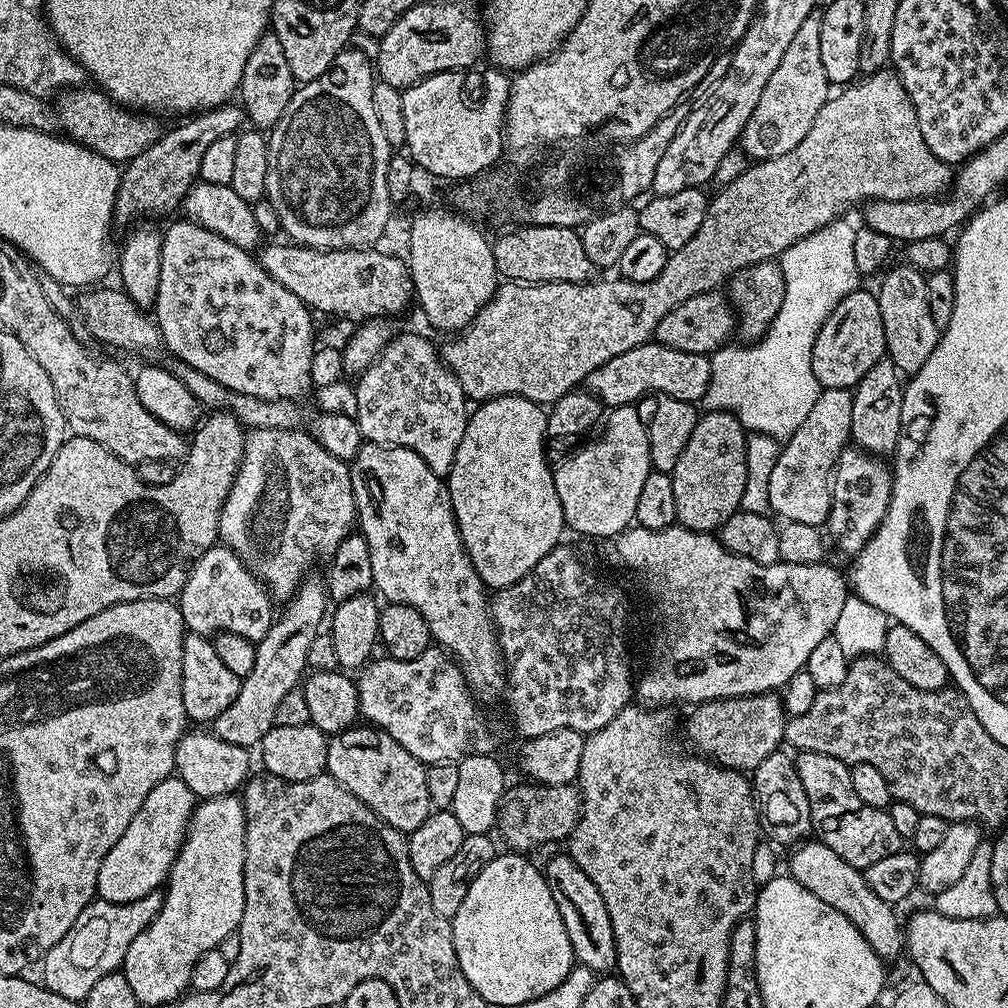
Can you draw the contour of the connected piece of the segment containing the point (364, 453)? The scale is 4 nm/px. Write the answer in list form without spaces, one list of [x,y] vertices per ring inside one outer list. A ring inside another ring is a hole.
[[[361,443],[358,454],[350,462],[350,471],[352,473],[352,489],[354,490],[354,502],[356,503],[358,528],[359,531],[363,532],[366,542],[370,546],[370,566],[374,569],[375,591],[381,597],[384,595],[383,599],[387,603],[414,606],[414,610],[418,610],[422,614],[422,618],[426,618],[433,641],[459,664],[464,680],[467,681],[468,687],[472,689],[473,695],[479,701],[494,700],[499,695],[501,697],[506,690],[506,669],[504,667],[504,655],[500,652],[500,643],[496,637],[496,626],[492,623],[490,592],[489,589],[484,587],[478,570],[474,570],[474,562],[470,562],[470,558],[464,549],[464,543],[460,537],[458,522],[454,514],[454,506],[450,502],[447,483],[438,474],[434,474],[434,470],[430,470],[428,463],[418,454],[414,454],[414,450],[391,448],[385,444]]]

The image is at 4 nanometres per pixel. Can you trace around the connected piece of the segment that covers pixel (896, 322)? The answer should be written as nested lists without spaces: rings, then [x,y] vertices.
[[[901,262],[897,268],[890,268],[883,273],[884,281],[881,282],[876,292],[876,301],[882,310],[882,326],[886,330],[886,346],[888,347],[886,356],[894,362],[894,366],[901,374],[911,378],[918,370],[922,370],[922,366],[926,366],[926,358],[934,354],[942,329],[934,326],[934,318],[930,315],[930,302],[926,302],[927,275],[919,272],[907,262]]]

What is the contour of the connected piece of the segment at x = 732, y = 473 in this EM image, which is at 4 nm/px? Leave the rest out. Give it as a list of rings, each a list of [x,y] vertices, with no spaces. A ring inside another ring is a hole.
[[[708,410],[697,419],[694,434],[686,442],[686,450],[670,473],[674,482],[674,503],[677,504],[676,524],[695,532],[715,533],[736,512],[741,511],[743,490],[746,487],[746,444],[749,433],[733,412]]]

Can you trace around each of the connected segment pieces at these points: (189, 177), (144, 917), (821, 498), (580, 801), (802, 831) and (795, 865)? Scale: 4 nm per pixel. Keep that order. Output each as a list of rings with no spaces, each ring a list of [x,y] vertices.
[[[229,102],[197,113],[189,120],[191,122],[182,124],[170,132],[165,131],[158,142],[125,165],[115,198],[114,218],[117,223],[133,223],[142,214],[164,214],[175,207],[177,209],[199,179],[207,147],[216,138],[235,135],[245,125],[246,117],[241,105]]]
[[[157,890],[146,894],[146,898],[138,898],[134,902],[115,904],[102,899],[95,899],[78,914],[74,926],[51,950],[44,955],[42,967],[45,988],[54,990],[54,994],[62,994],[62,998],[83,1001],[90,994],[90,986],[98,982],[98,978],[106,978],[106,974],[117,971],[126,958],[126,950],[130,950],[130,942],[154,922],[158,910],[162,910],[163,891]]]
[[[825,388],[818,394],[818,402],[814,402],[806,422],[802,422],[802,426],[798,426],[798,430],[783,441],[769,482],[769,506],[781,521],[806,522],[806,526],[815,528],[827,525],[832,501],[832,473],[836,470],[838,458],[849,447],[852,439],[851,413],[852,392],[849,389]]]
[[[525,782],[516,784],[505,791],[500,799],[500,809],[496,815],[496,828],[499,839],[509,844],[512,850],[528,850],[539,844],[548,844],[551,840],[567,841],[574,826],[578,826],[584,809],[584,799],[575,783],[548,787],[547,784]]]
[[[784,750],[770,754],[770,758],[762,761],[762,766],[758,766],[755,772],[751,773],[750,779],[767,839],[777,845],[796,846],[807,841],[813,835],[814,829],[810,818],[810,798],[806,798],[802,778],[798,778],[795,759],[787,754],[789,755]]]
[[[816,838],[793,847],[791,852],[792,857],[788,860],[787,871],[798,882],[802,882],[802,886],[806,886],[806,890],[810,890],[810,894],[822,898],[822,902],[826,902],[826,906],[834,906],[834,910],[838,910],[838,914],[846,914],[846,918],[850,918],[850,922],[854,922],[854,926],[858,926],[862,938],[866,938],[866,942],[870,942],[874,954],[878,954],[885,962],[891,962],[899,952],[901,955],[905,951],[906,932],[902,927],[902,920],[896,917],[897,909],[893,904],[884,902],[877,894],[874,894],[873,890],[870,890],[861,869],[850,866],[850,862],[846,862],[846,858],[838,858],[838,854],[834,854],[834,850],[830,850],[830,846],[821,844]]]

